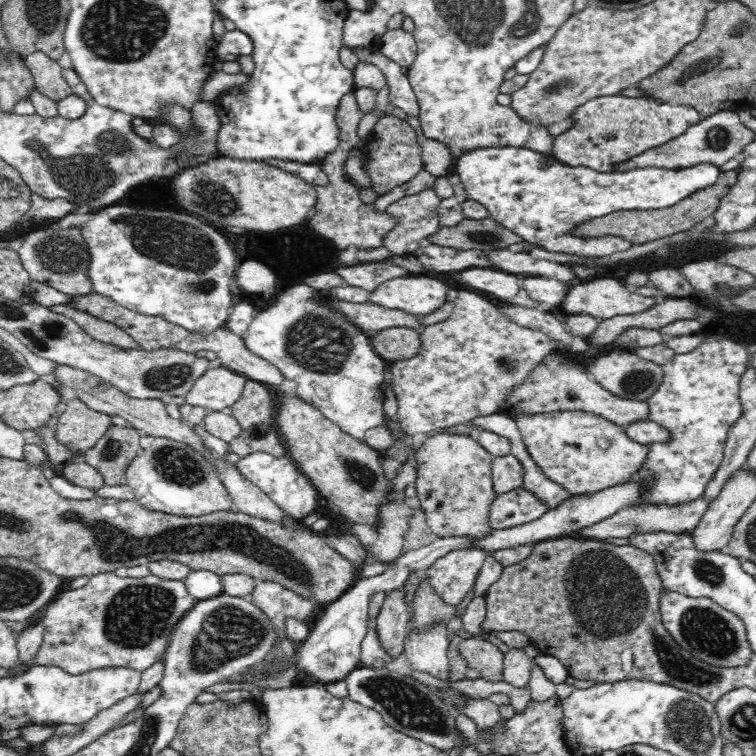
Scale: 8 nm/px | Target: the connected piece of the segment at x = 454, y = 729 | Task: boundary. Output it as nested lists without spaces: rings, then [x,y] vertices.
[[[358,665],[345,676],[350,699],[377,710],[384,720],[406,736],[423,740],[441,751],[449,751],[458,746],[468,747],[468,737],[458,727],[455,712],[450,705],[440,699],[436,689],[418,681],[412,675],[383,668]]]

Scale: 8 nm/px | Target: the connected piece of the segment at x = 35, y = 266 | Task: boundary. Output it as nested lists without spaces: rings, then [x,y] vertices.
[[[48,228],[30,232],[30,236],[20,246],[18,254],[33,281],[72,296],[93,293],[91,282],[87,279],[88,251],[79,228],[56,230]]]

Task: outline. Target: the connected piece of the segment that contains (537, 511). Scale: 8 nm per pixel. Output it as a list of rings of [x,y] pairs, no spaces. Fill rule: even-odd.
[[[522,486],[494,498],[490,504],[487,525],[491,529],[510,528],[532,522],[546,514],[548,509],[549,504],[544,499],[538,499],[532,491]]]

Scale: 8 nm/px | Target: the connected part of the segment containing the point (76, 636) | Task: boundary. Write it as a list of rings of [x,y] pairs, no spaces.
[[[114,572],[92,575],[83,588],[61,592],[45,606],[39,621],[45,627],[42,644],[29,663],[18,659],[13,672],[23,672],[34,665],[59,666],[74,675],[95,668],[115,666],[144,671],[163,660],[174,627],[197,602],[188,593],[182,580],[162,580],[152,575],[137,579],[121,578]]]

